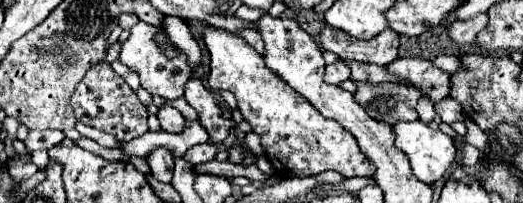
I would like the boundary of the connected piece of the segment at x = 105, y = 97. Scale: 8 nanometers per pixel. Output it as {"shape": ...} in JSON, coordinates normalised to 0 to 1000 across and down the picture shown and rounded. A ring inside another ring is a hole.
{"shape":[[[203,300],[184,310],[168,340],[161,389],[145,419],[138,488],[134,488],[134,517],[138,517],[149,596],[157,596],[168,626],[210,655],[226,695],[249,695],[249,685],[268,675],[283,645],[283,606],[279,606],[283,547],[279,547],[279,527],[264,498],[260,458],[249,438],[249,419],[233,379],[226,379],[214,350],[210,310],[203,310]]]}

